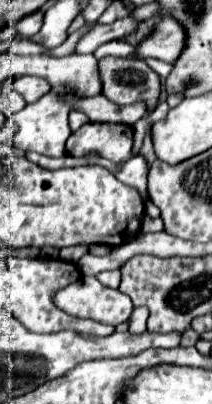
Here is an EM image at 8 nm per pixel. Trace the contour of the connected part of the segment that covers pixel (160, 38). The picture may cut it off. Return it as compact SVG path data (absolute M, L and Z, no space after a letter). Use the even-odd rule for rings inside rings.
M164 16L164 20L156 26L154 34L150 34L140 46L136 48L138 58L158 58L164 62L174 62L186 48L188 32L186 28L174 18Z

